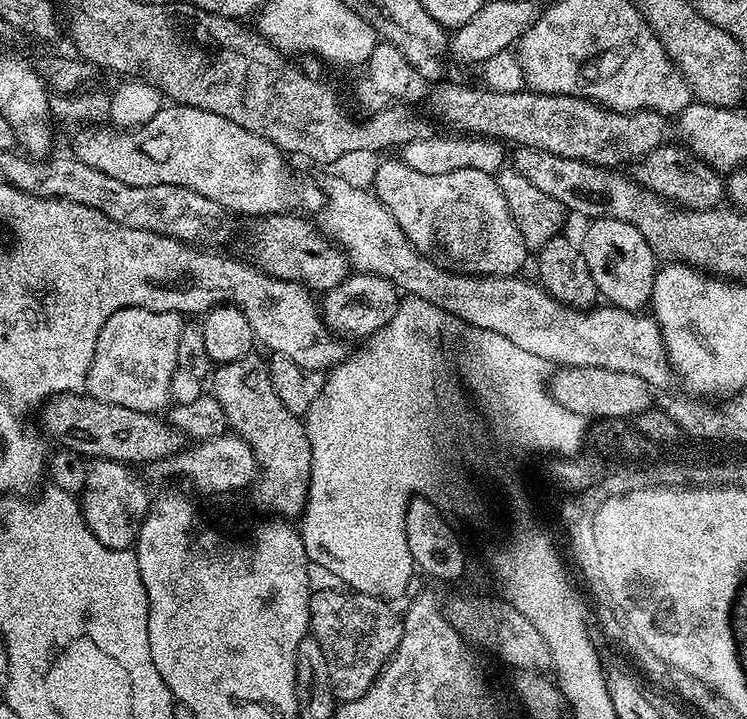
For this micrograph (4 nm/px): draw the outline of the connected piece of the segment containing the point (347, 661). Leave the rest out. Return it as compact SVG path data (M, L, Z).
M330 589L309 595L310 634L326 654L330 686L337 701L362 698L396 652L404 622L388 604L391 603L387 599L351 590Z

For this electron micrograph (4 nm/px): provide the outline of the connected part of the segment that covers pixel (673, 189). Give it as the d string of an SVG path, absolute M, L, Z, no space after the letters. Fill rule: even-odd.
M672 147L655 148L653 152L643 157L638 173L640 183L656 195L682 208L710 210L721 207L726 200L725 177L706 162L692 155L687 147Z

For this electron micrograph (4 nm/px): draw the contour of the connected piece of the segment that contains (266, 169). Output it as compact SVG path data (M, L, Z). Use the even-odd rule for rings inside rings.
M173 103L161 107L150 122L135 130L84 126L77 132L75 159L126 182L126 186L186 186L186 190L198 190L223 208L251 218L288 214L294 204L313 212L324 207L323 187L319 183L298 184L280 147L242 130L222 114L210 114L210 110Z

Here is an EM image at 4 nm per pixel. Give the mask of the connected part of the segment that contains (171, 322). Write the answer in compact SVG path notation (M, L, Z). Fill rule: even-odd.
M123 308L110 314L110 318L106 318L106 326L102 326L98 334L94 362L90 362L86 385L87 395L98 398L102 402L114 402L114 406L126 406L129 410L142 410L156 414L167 409L172 400L172 376L177 369L176 359L181 327L182 316L178 312Z

